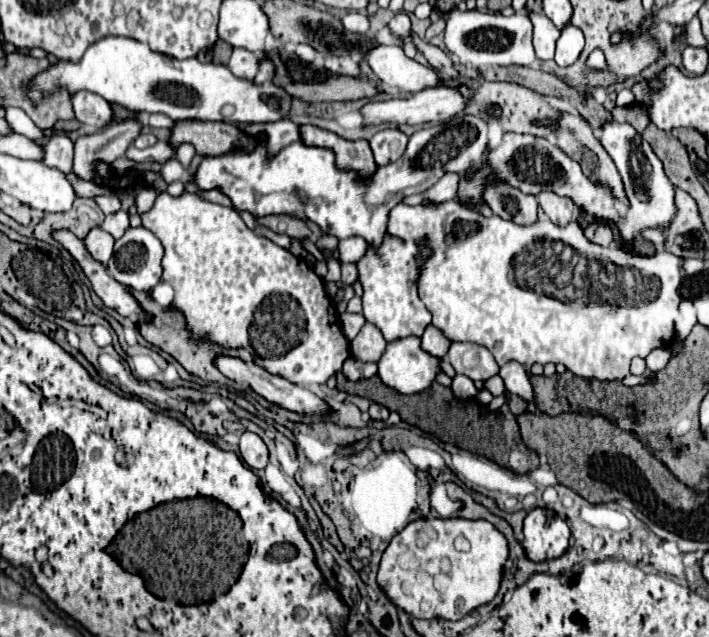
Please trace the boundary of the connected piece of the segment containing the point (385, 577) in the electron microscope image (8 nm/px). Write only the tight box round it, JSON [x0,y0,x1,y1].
[378,517,508,619]

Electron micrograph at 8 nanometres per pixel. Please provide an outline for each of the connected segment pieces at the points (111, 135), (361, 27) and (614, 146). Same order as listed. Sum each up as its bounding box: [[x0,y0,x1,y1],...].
[[74,119,144,181],[338,11,368,33],[600,121,676,249]]

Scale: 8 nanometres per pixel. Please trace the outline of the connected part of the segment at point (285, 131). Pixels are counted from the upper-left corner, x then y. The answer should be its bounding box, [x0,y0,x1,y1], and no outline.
[256,119,300,159]

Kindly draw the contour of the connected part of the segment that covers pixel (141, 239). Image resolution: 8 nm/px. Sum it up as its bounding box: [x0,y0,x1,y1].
[108,227,164,291]

